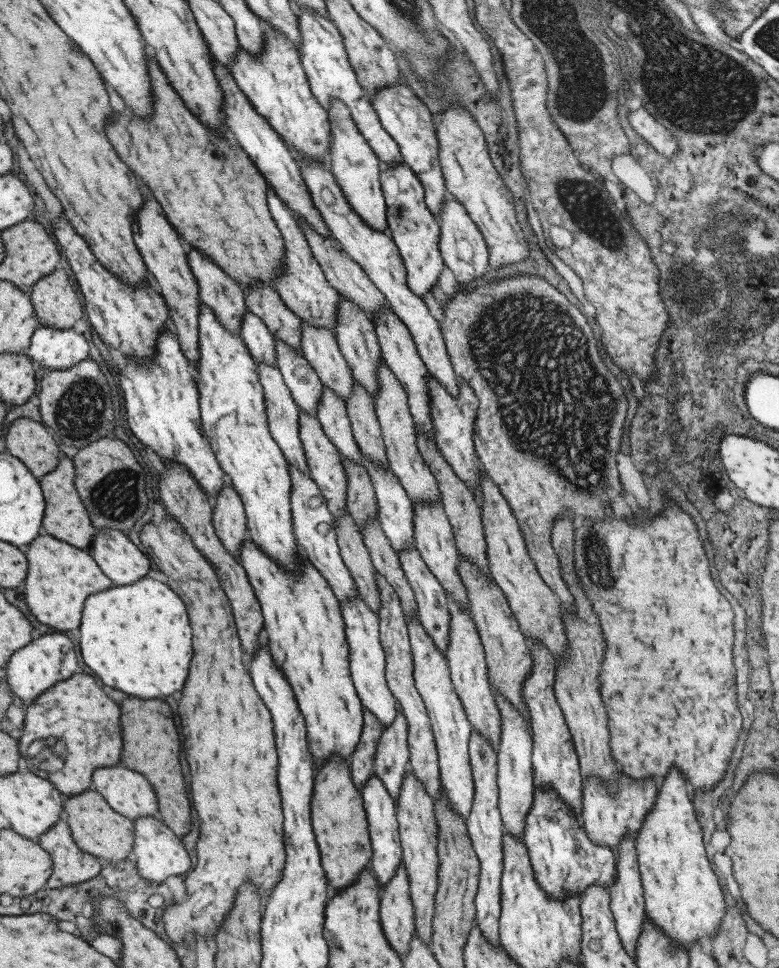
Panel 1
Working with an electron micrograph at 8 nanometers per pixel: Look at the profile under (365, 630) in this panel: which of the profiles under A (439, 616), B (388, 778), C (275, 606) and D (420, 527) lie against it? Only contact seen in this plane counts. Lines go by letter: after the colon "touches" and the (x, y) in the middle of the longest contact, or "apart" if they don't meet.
A: apart
B: touches (392, 719)
C: touches (347, 658)
D: apart

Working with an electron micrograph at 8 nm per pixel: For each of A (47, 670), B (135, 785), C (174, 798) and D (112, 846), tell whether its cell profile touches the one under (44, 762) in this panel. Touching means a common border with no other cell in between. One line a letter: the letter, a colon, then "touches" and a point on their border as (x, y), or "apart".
A: touches (52, 686)
B: touches (100, 767)
C: touches (121, 734)
D: touches (79, 792)

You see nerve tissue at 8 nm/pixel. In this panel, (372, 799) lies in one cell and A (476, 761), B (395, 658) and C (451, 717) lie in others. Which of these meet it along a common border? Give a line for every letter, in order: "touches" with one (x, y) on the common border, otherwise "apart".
A: apart
B: apart
C: apart

